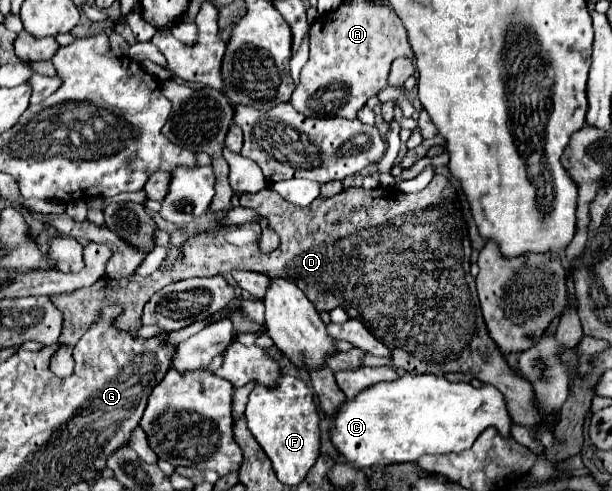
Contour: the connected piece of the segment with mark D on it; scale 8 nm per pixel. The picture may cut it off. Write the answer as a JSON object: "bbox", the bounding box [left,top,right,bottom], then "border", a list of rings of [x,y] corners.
{"bbox":[49,176,545,432],"border":[[[435,176],[431,184],[417,194],[405,194],[397,188],[347,188],[327,200],[317,198],[307,208],[285,202],[271,188],[257,194],[243,194],[239,202],[243,208],[251,208],[261,218],[267,218],[269,226],[281,236],[281,246],[275,252],[259,252],[253,238],[261,232],[257,222],[231,228],[209,228],[181,246],[181,260],[173,266],[155,270],[151,276],[131,274],[119,280],[101,278],[89,288],[49,296],[63,314],[61,346],[51,358],[51,370],[57,376],[69,376],[73,372],[75,360],[71,350],[91,326],[103,304],[121,302],[125,312],[119,316],[119,328],[137,338],[143,306],[163,286],[195,276],[253,270],[271,280],[291,280],[319,312],[341,306],[349,318],[365,322],[367,330],[389,348],[391,360],[399,370],[439,376],[447,372],[467,372],[483,384],[495,386],[505,396],[507,410],[515,424],[537,432],[541,422],[545,422],[537,408],[533,386],[505,362],[499,346],[487,332],[475,280],[469,272],[471,242],[467,224],[461,214],[457,188],[453,188],[445,176]]]}

